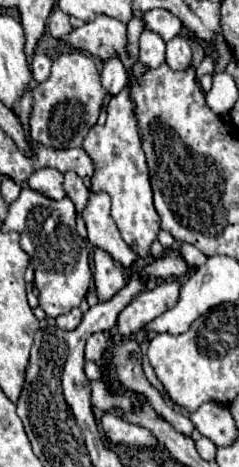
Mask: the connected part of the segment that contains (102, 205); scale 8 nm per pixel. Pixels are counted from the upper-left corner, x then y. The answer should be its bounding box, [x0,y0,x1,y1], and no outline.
[83,192,137,268]

